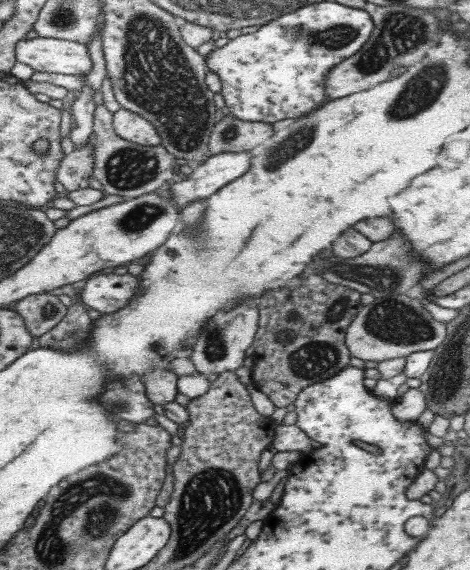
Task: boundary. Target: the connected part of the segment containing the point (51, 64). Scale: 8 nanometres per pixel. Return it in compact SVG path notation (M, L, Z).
M36 37L22 39L16 43L16 61L30 65L34 71L52 72L64 75L87 75L92 69L88 47L64 39Z

